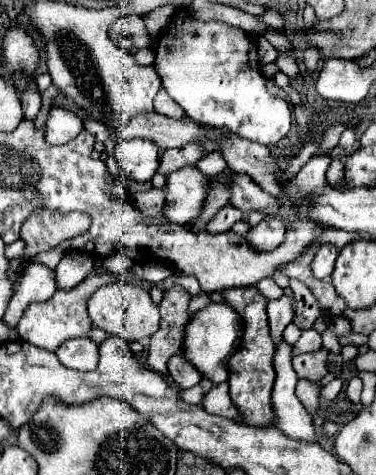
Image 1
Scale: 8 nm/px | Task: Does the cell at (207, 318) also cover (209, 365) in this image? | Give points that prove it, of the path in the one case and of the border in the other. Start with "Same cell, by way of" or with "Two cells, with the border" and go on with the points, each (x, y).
Same cell, by way of (210, 361)

